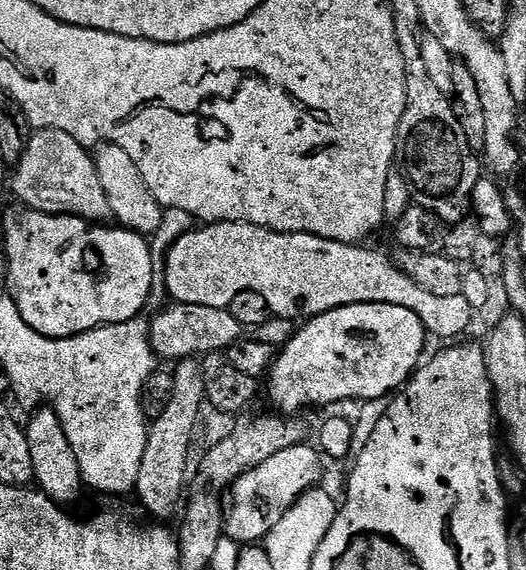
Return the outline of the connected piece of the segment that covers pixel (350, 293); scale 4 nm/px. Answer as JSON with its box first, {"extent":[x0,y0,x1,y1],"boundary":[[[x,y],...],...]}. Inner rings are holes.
{"extent":[167,223,473,339],"boundary":[[[208,223],[200,231],[183,235],[171,247],[167,255],[167,287],[177,303],[205,305],[213,309],[230,308],[233,300],[246,291],[256,291],[269,301],[271,312],[280,319],[306,320],[308,317],[324,315],[338,307],[361,305],[362,303],[384,303],[401,305],[415,311],[429,326],[432,336],[447,339],[459,335],[471,327],[473,309],[461,294],[457,297],[439,297],[422,287],[414,277],[407,274],[398,262],[379,251],[370,251],[367,245],[342,243],[309,233],[271,231],[248,223]]]}

